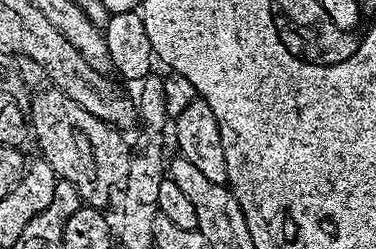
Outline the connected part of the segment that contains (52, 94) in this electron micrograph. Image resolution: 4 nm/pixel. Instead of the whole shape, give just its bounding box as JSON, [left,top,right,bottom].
[30,86,130,209]

